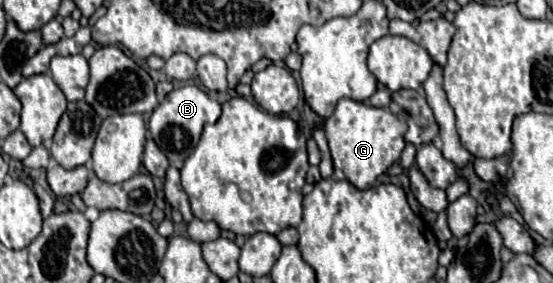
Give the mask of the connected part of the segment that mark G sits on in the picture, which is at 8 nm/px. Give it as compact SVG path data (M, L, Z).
M340 99L334 113L324 121L324 133L334 159L342 161L346 179L358 187L370 187L378 175L382 175L392 163L398 161L404 149L406 125L386 109L372 107L370 103L358 103L352 99Z

